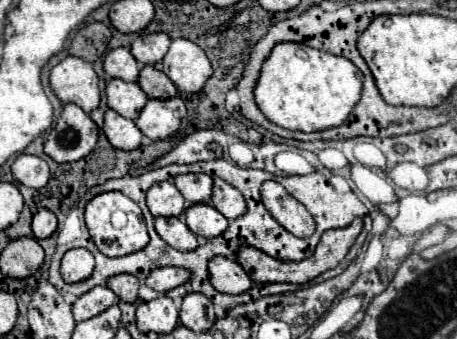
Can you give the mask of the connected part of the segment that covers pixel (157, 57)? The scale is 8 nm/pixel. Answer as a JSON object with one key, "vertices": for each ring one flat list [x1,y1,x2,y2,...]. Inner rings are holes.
{"vertices":[[164,32,144,34,144,36,138,36,138,38,132,42,130,52,132,52,132,56,134,56,140,64,156,66,158,62,162,62,164,54,168,52,170,42,172,42,172,40,170,40,168,34,164,34]]}

